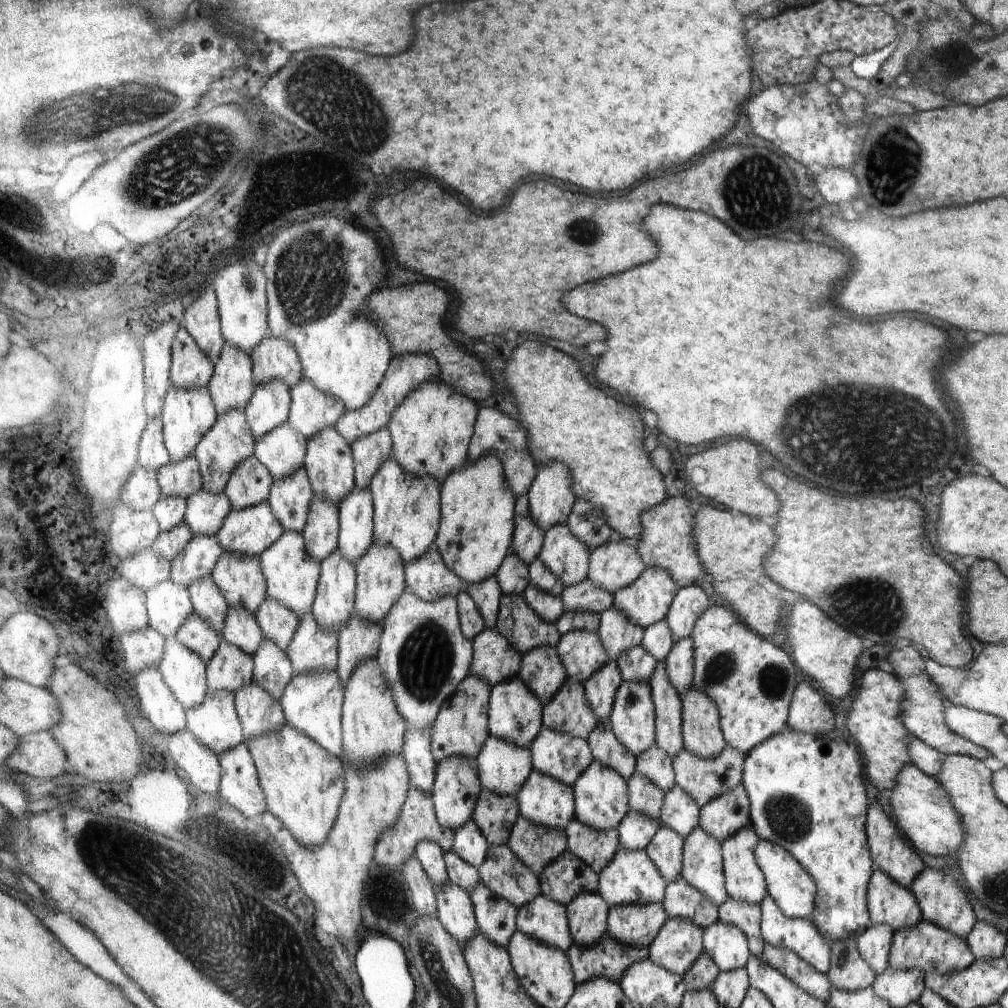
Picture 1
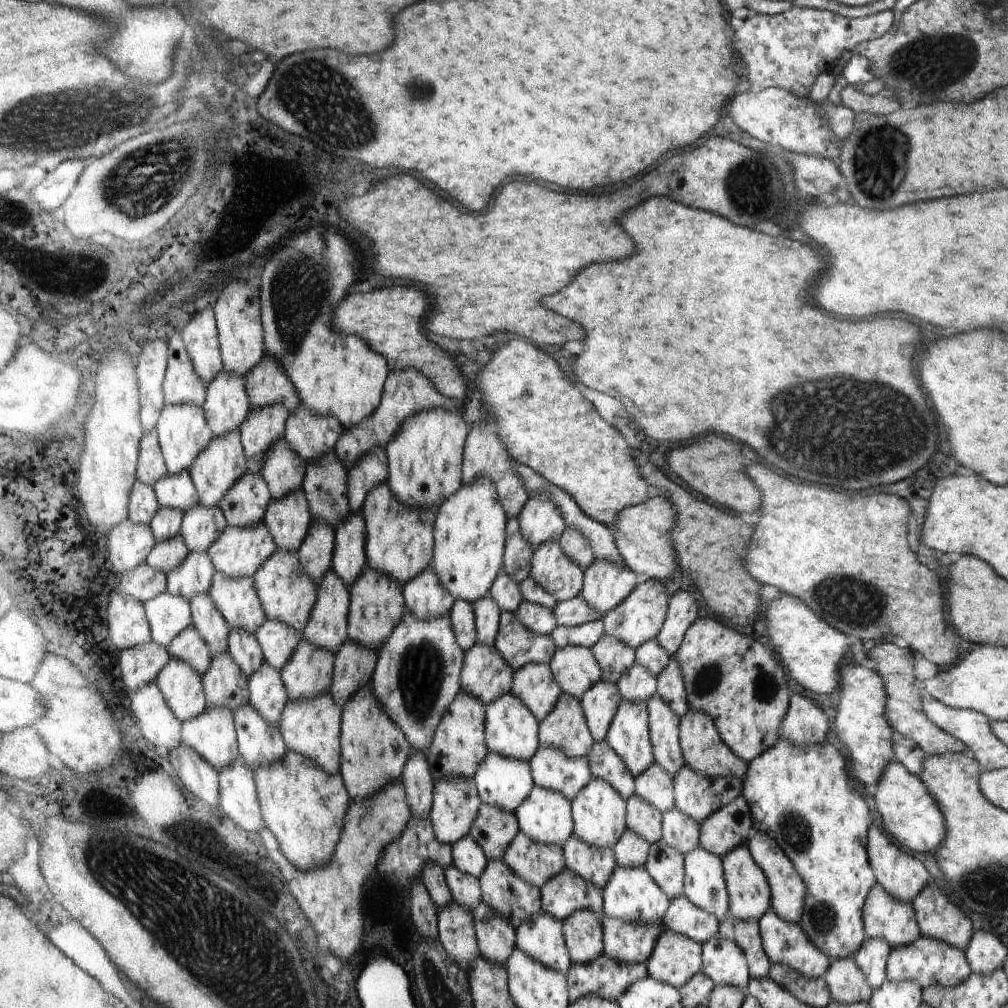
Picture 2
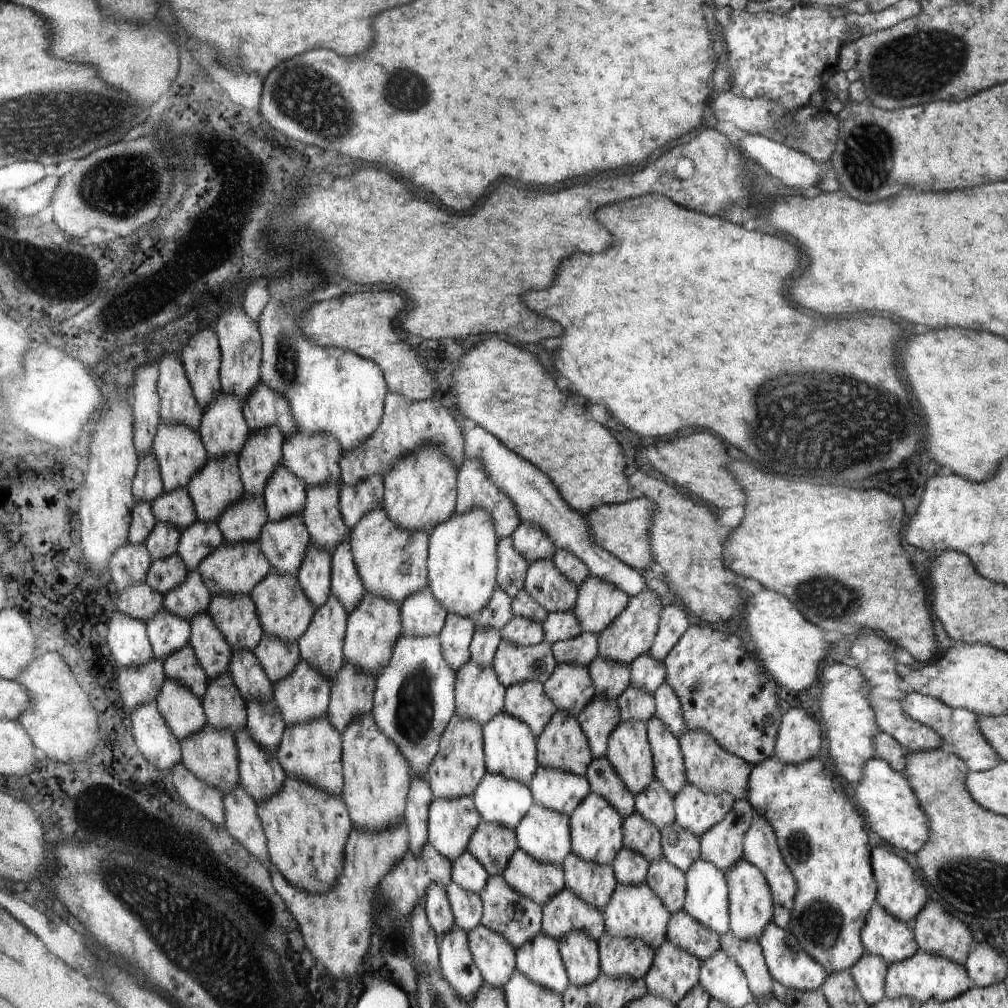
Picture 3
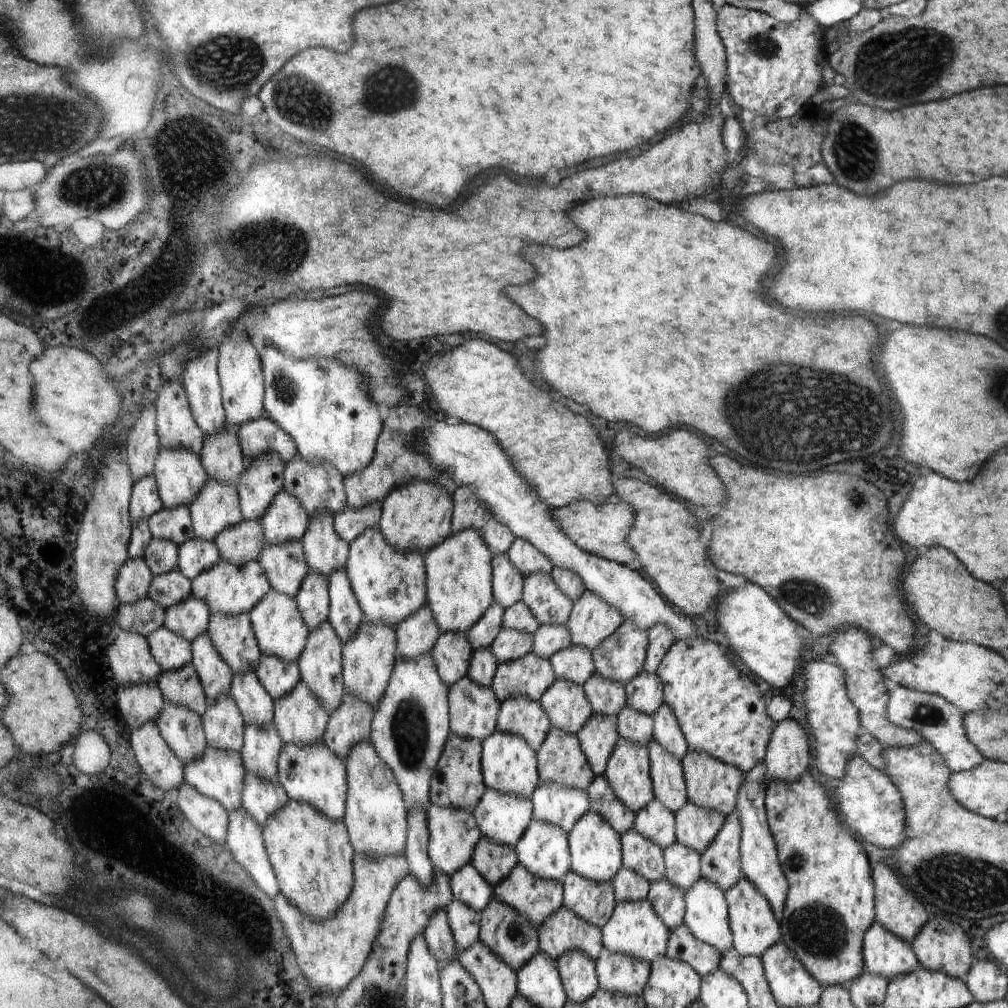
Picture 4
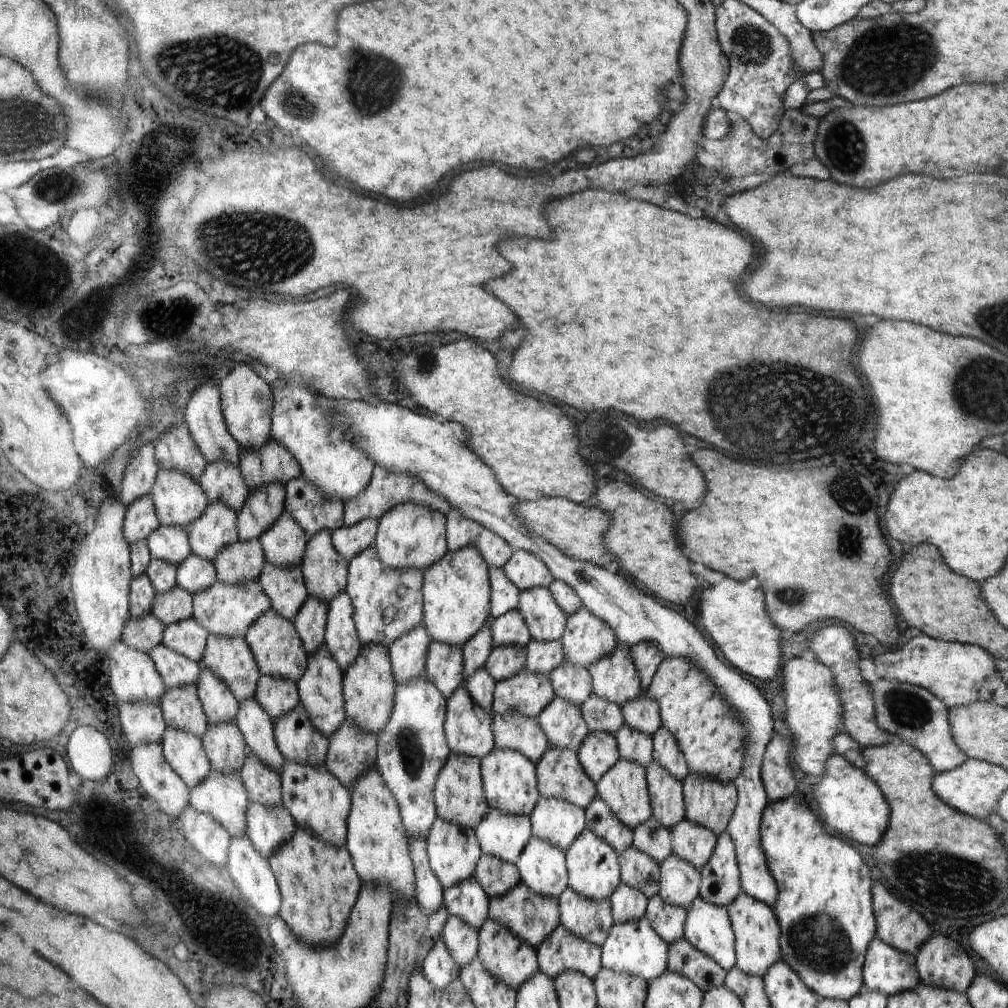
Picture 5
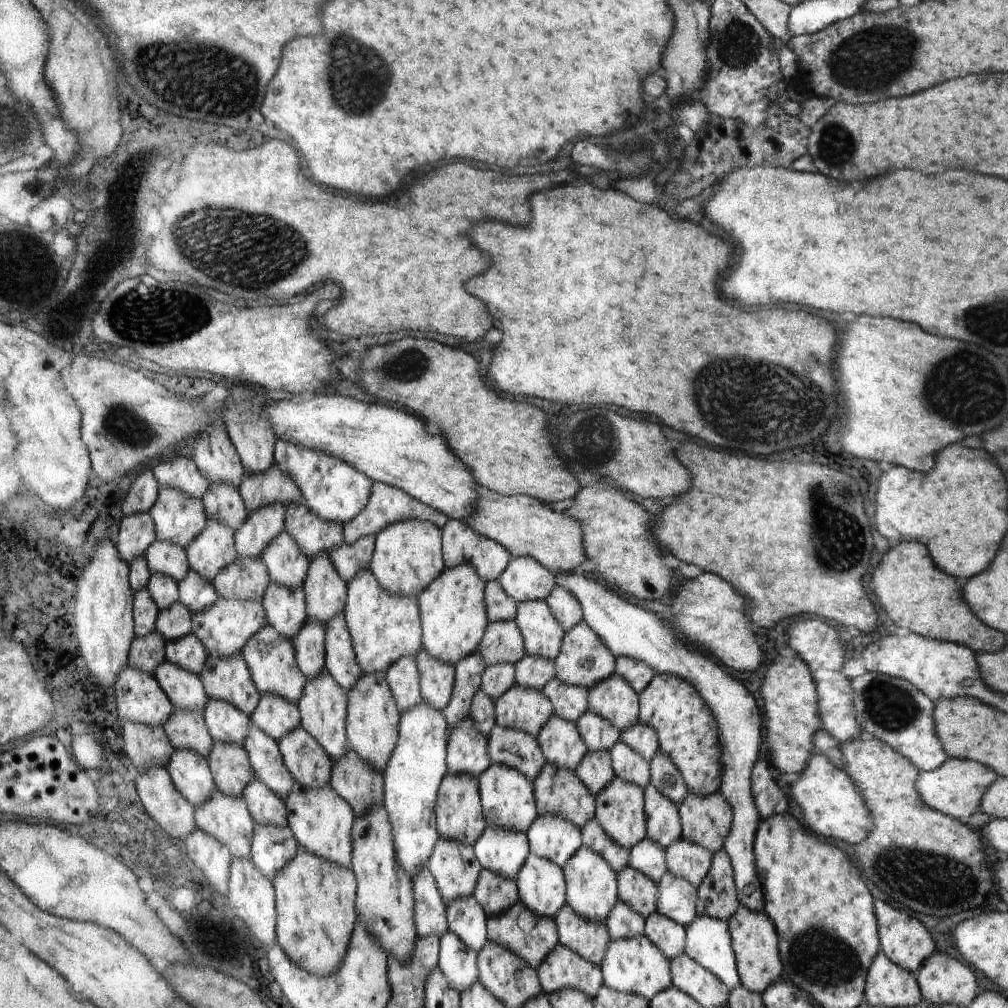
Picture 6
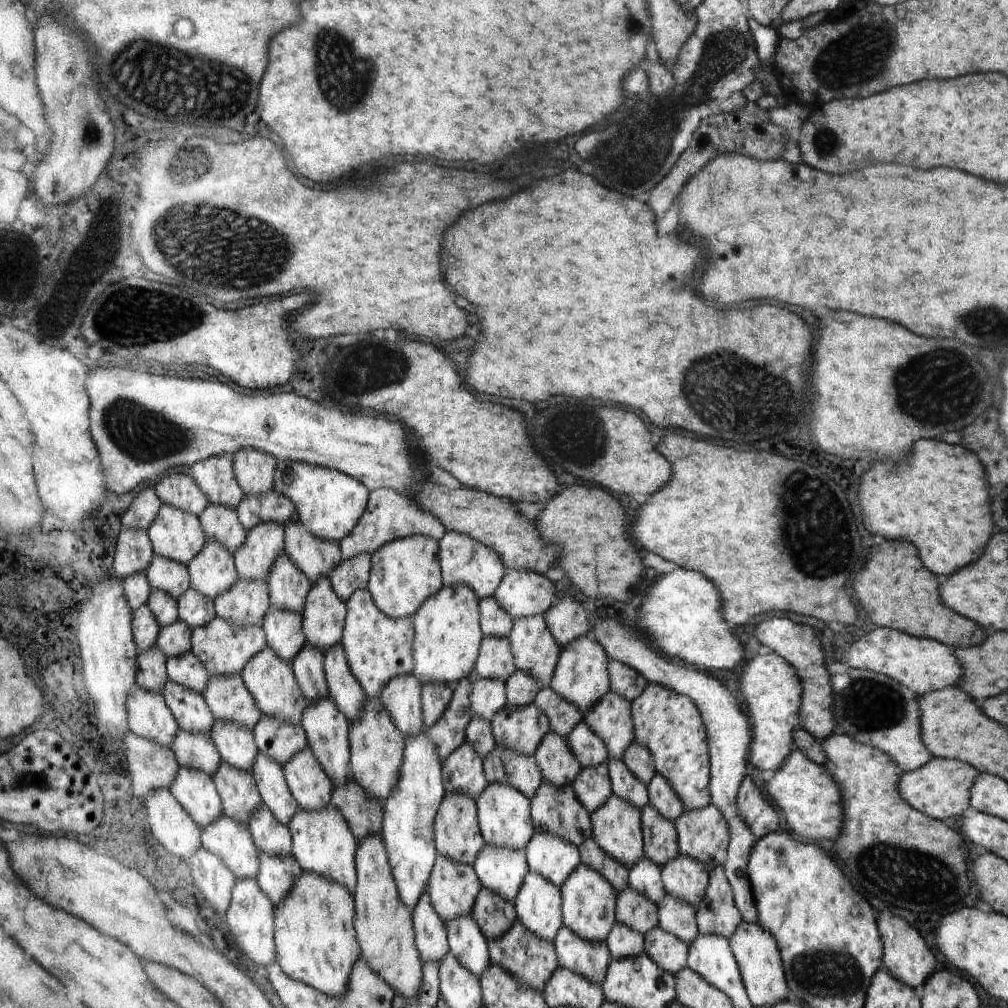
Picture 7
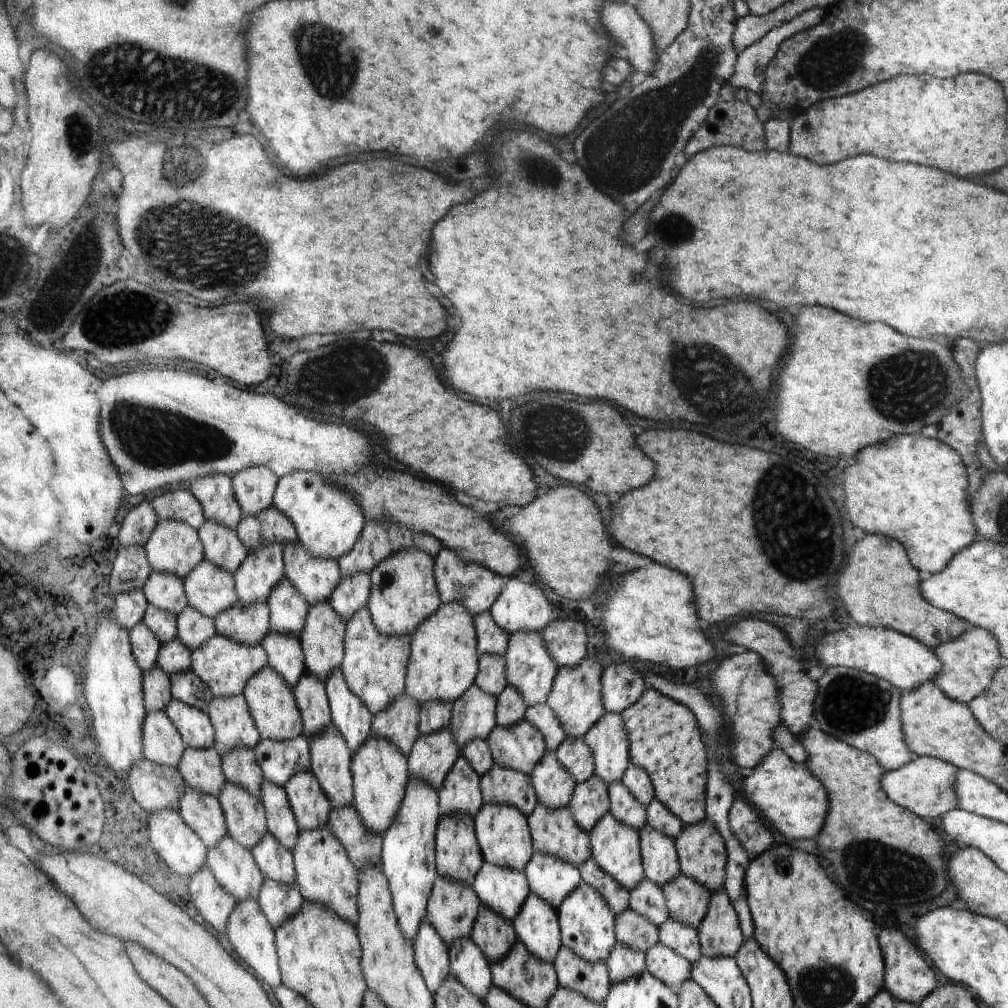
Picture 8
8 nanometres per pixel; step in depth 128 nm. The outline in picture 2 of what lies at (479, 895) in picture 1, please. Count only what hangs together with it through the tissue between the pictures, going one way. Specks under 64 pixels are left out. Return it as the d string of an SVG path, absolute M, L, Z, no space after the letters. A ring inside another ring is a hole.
M484 901L472 913L480 956L504 966L516 948L515 928Z

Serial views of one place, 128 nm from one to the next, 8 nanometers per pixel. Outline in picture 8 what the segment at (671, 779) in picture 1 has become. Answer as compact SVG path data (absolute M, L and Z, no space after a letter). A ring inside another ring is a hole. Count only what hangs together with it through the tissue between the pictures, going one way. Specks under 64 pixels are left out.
M644 878L629 892L629 908L640 916L646 916L656 928L660 928L669 918L664 894L658 884Z

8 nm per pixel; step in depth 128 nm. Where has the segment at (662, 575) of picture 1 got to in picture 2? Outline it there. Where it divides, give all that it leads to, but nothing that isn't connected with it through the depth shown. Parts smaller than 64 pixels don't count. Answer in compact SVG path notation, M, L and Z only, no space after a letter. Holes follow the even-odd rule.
M648 579L637 584L633 592L620 605L608 611L601 618L604 633L616 637L636 650L661 632L665 618L668 616L669 598L670 596L666 594L666 587L659 580Z

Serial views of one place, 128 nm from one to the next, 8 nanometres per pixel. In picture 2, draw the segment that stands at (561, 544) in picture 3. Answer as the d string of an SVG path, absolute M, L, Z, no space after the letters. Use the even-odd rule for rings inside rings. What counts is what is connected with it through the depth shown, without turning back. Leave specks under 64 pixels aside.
M513 460L513 465L525 482L529 496L538 491L551 494L553 501L563 514L565 525L580 529L583 537L589 538L595 559L608 559L610 562L624 565L623 558L620 556L620 550L615 542L612 526L603 525L601 522L591 519L577 505L577 501L572 499L569 494L566 494L566 491L549 483L542 475L532 470L529 466L520 465L516 460Z

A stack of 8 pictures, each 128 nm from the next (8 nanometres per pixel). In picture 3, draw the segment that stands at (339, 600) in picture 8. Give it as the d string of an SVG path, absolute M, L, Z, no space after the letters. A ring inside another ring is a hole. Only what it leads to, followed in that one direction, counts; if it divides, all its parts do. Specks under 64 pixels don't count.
M379 474L370 475L357 482L354 486L340 487L340 505L342 516L352 530L356 523L370 509L380 507L383 502L385 486Z

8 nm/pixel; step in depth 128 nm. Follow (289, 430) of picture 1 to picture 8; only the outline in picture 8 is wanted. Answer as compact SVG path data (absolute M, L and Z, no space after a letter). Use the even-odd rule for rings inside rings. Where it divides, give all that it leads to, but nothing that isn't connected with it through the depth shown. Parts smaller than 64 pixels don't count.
M282 577L282 580L272 589L268 595L267 604L271 610L270 631L282 634L292 633L299 638L309 604L300 591L293 587L288 577Z

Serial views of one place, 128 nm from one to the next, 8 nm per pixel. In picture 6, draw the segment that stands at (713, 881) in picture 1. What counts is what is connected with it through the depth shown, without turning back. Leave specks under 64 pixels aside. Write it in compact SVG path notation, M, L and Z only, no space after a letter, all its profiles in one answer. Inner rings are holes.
M696 915L685 926L685 953L698 961L706 970L712 971L732 992L733 986L741 982L737 971L736 951L733 949L729 922L710 915Z

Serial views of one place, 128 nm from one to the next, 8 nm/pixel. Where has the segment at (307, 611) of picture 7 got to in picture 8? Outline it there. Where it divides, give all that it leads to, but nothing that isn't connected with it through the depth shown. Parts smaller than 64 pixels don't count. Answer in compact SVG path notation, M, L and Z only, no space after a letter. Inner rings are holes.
M329 601L317 602L315 605L309 606L303 629L299 634L299 641L305 656L306 670L314 673L324 682L336 667L340 667L344 660L345 623Z

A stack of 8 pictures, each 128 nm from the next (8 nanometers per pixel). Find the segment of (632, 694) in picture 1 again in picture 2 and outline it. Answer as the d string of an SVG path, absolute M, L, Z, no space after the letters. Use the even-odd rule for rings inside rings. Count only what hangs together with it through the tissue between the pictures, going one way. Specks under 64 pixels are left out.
M621 701L605 739L622 757L633 777L648 769L655 762L648 704Z

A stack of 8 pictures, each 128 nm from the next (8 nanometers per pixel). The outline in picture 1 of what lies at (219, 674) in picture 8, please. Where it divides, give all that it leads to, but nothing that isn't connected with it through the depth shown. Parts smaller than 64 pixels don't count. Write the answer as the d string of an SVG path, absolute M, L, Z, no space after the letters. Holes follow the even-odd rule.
M267 501L242 510L232 510L217 534L226 552L259 557L280 540L283 526Z

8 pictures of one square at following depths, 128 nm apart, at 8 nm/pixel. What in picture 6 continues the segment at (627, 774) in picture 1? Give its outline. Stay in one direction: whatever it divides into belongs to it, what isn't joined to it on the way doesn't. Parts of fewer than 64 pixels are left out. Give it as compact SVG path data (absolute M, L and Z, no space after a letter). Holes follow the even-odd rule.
M596 816L586 822L581 830L584 844L603 856L619 875L619 872L629 864L629 850L612 840L612 837L604 832Z

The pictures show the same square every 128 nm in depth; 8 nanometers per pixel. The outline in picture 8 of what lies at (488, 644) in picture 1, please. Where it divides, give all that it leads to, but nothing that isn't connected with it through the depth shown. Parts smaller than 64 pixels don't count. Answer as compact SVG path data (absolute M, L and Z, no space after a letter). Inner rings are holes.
M464 756L453 764L446 780L438 791L441 815L468 814L476 817L484 805L481 793L481 776L470 766Z

